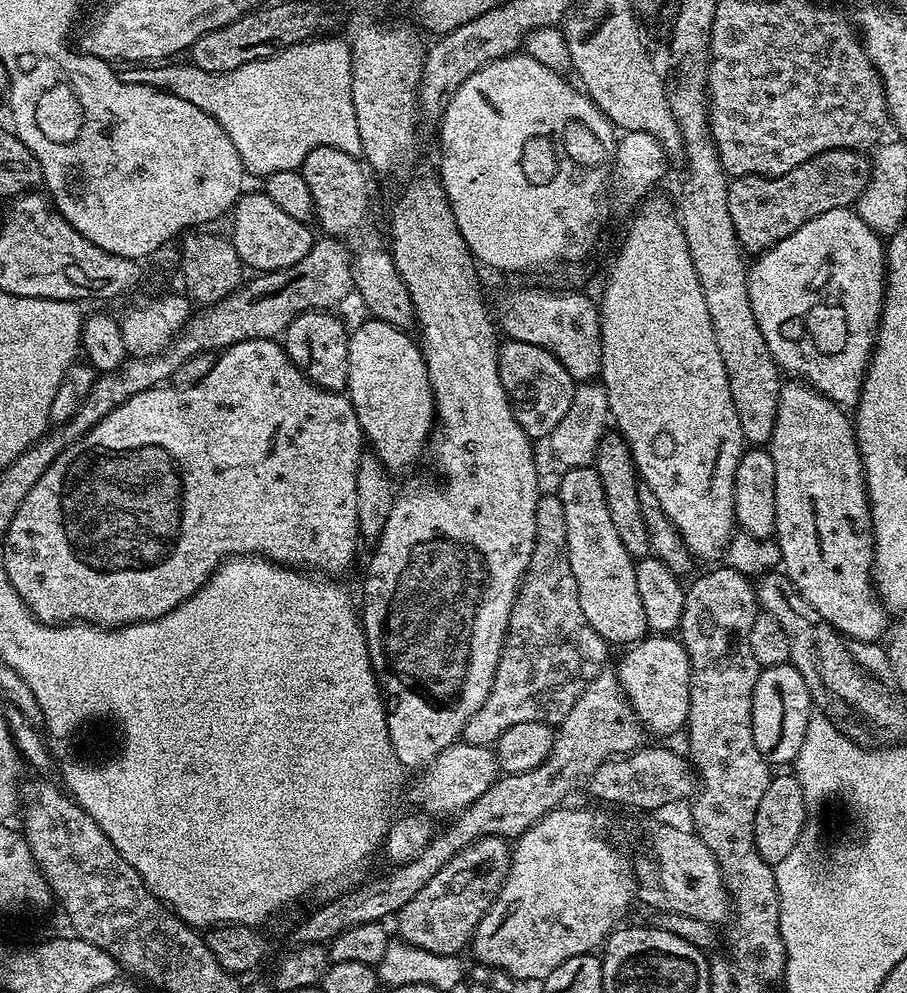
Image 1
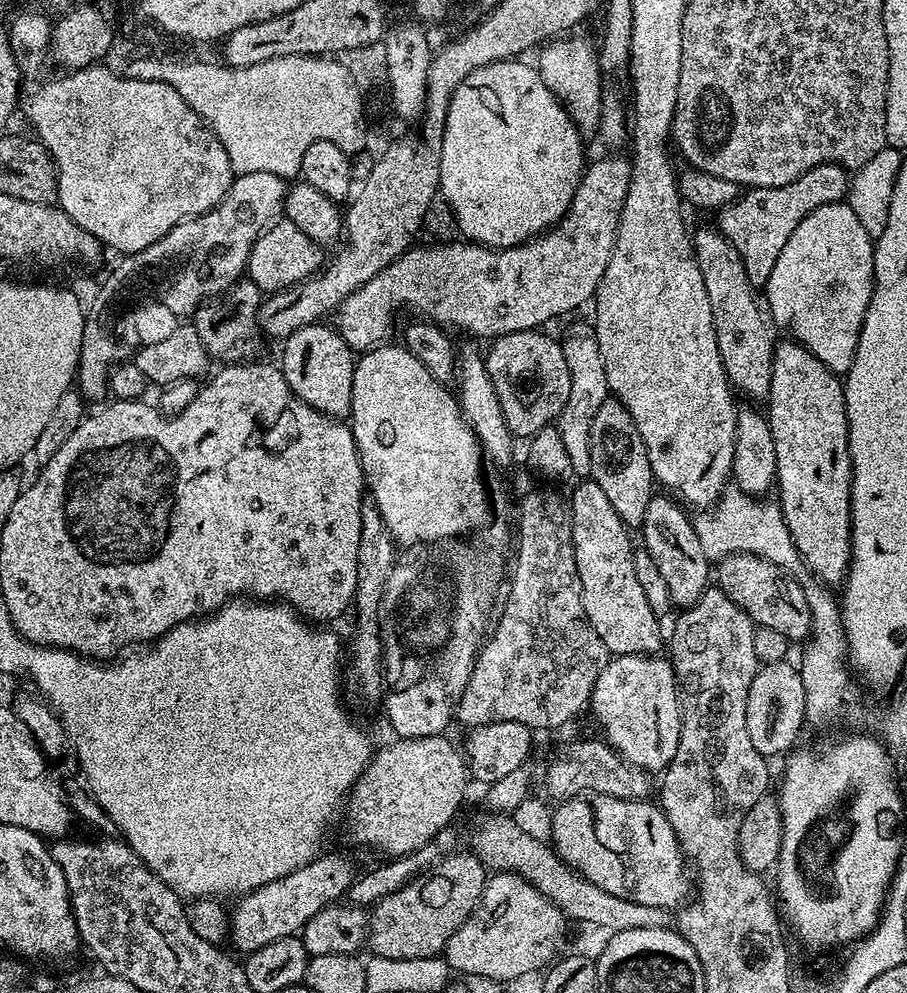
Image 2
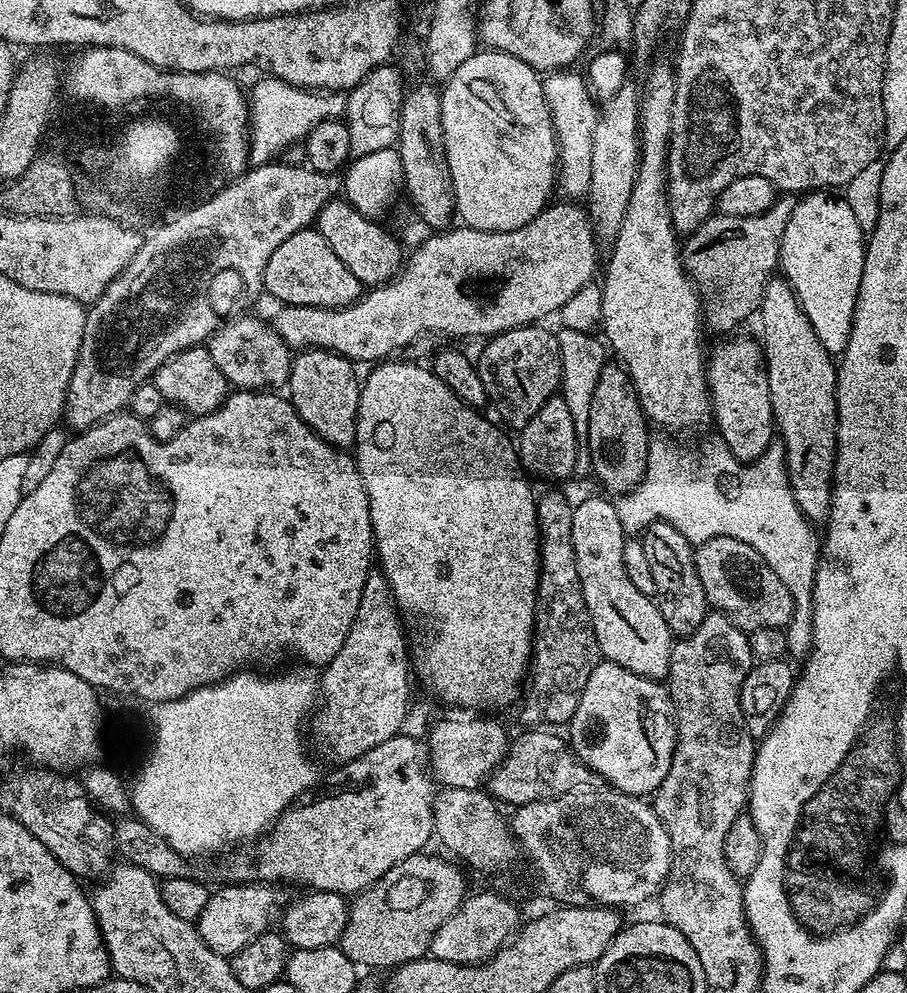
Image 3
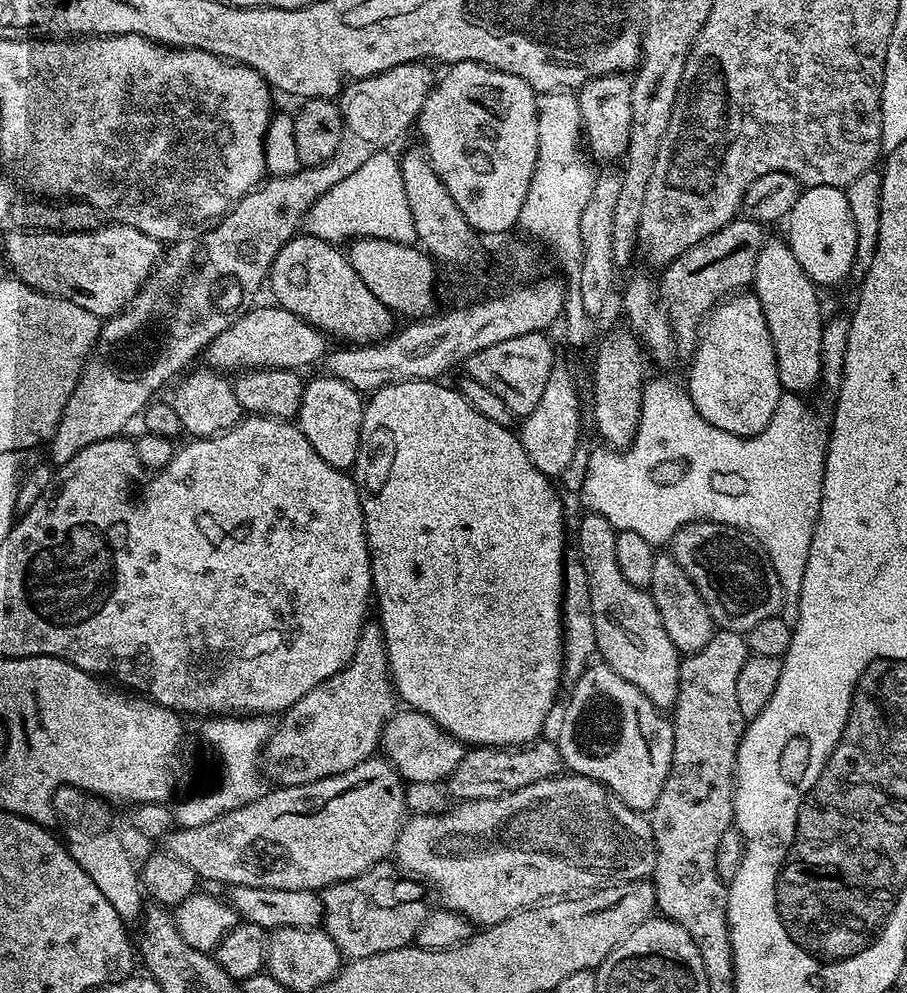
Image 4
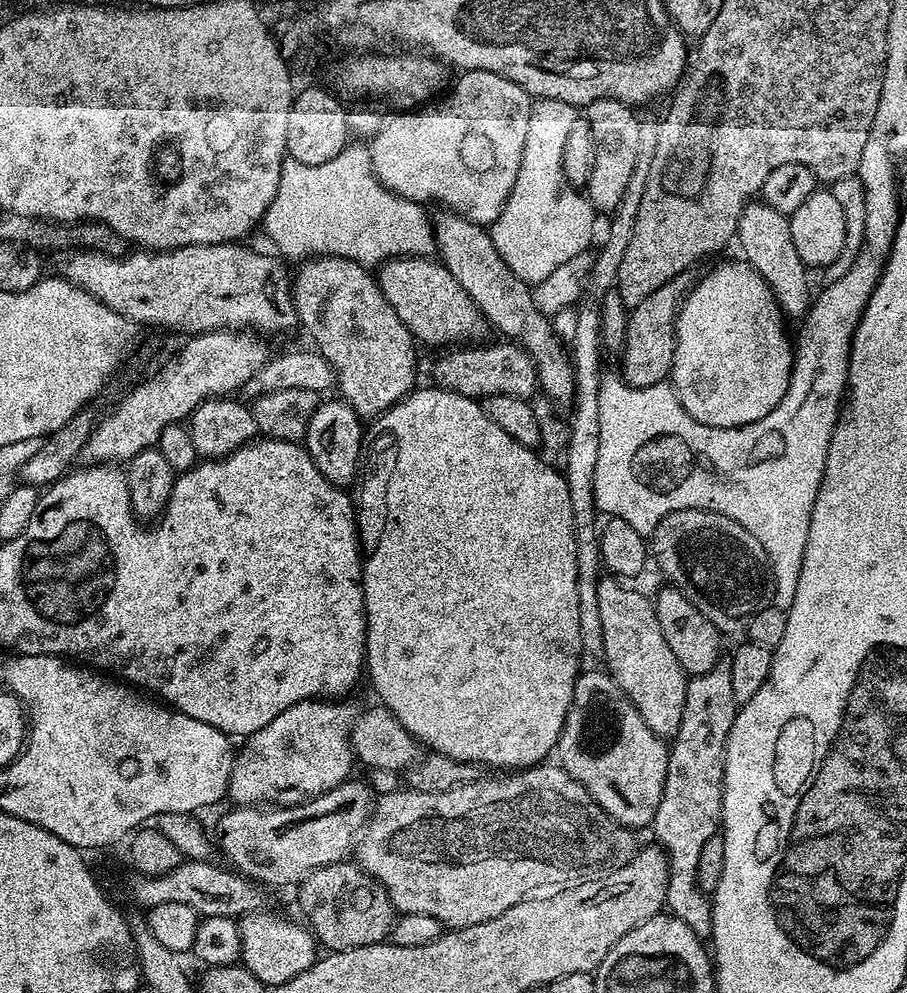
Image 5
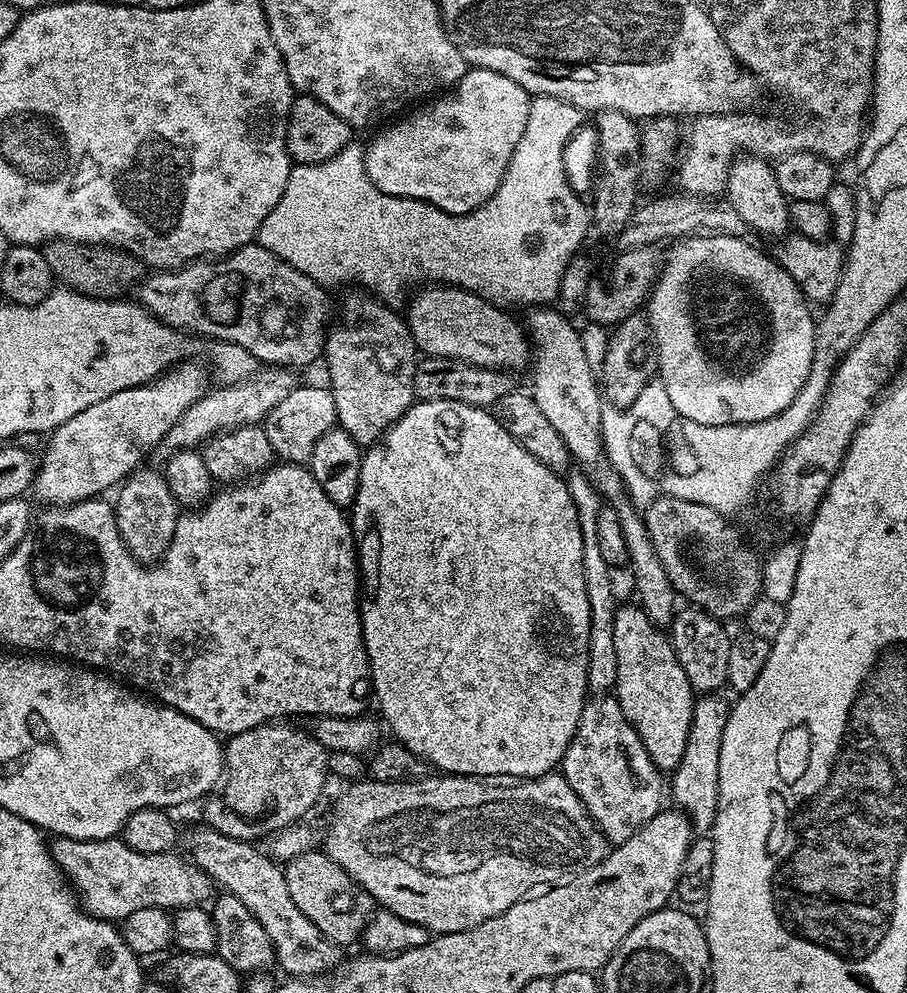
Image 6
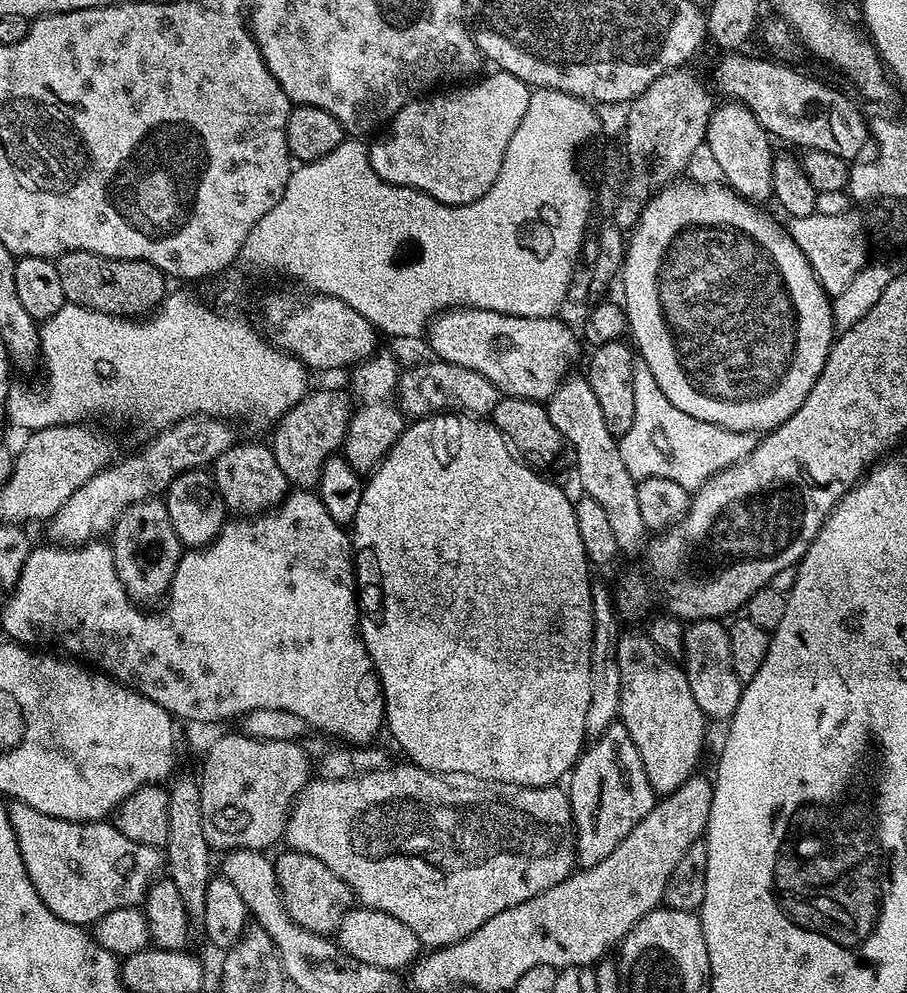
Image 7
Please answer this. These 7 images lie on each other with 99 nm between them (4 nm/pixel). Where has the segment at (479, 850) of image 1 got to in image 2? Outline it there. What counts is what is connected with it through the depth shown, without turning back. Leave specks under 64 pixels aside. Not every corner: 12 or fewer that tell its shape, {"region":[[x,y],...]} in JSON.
{"region":[[471,851],[378,901],[371,955],[443,953],[486,879]]}

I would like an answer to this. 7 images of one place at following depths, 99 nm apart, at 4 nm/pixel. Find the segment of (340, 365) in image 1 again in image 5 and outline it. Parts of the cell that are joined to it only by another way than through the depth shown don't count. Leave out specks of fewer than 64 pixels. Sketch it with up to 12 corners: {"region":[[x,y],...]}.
{"region":[[346,401],[317,403],[302,444],[322,478],[355,485],[365,445]]}

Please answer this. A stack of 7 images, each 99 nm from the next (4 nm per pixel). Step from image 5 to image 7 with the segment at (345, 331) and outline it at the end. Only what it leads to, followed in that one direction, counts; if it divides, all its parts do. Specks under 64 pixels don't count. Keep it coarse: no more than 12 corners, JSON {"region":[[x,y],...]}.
{"region":[[384,350],[351,369],[358,403],[342,455],[371,474],[404,433],[401,365]]}

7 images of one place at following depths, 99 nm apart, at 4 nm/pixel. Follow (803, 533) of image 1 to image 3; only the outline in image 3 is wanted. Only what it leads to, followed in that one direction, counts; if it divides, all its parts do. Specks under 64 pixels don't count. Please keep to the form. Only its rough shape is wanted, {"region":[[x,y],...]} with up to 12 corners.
{"region":[[769,280],[758,340],[789,480],[827,521],[836,370],[787,280]]}

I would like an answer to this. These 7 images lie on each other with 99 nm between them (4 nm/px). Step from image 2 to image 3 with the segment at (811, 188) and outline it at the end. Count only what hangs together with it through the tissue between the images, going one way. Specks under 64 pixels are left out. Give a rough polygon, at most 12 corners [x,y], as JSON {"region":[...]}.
{"region":[[796,203],[683,241],[709,333],[759,313]]}

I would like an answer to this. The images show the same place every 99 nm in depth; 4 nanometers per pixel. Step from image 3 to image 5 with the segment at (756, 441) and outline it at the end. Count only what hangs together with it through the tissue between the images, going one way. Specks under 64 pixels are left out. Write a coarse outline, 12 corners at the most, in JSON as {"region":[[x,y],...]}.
{"region":[[762,274],[689,287],[670,383],[706,426],[782,402],[794,340]]}

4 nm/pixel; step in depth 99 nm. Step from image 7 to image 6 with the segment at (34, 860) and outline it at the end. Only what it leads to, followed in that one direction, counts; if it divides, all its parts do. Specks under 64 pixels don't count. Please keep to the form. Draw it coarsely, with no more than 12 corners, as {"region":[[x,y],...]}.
{"region":[[55,837],[52,861],[99,920],[194,908],[212,880],[176,850]]}

